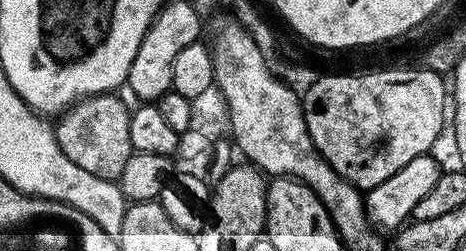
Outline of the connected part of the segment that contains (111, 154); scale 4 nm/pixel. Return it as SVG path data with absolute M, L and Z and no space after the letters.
M99 93L76 101L58 118L59 125L57 121L54 130L61 151L65 151L65 155L69 155L77 167L101 179L118 182L121 171L125 171L125 163L129 163L133 152L129 139L132 110L127 109L126 103L115 96L119 95Z

